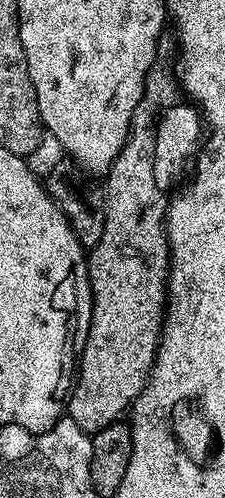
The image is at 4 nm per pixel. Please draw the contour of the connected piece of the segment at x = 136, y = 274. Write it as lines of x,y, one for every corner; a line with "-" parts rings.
154,67
145,77
145,94
141,102
133,112
133,122
129,128
129,138
125,140
123,151
113,161
105,181
105,193
109,198
103,201
103,216
105,222
101,228
101,238
95,248
88,250
89,262
89,286
93,292
93,310
91,311
91,323
87,331
85,345
79,354
79,368
75,374
75,384
67,398
67,417
87,434
94,434
113,422
120,422
126,416
127,410
135,398
141,394
143,387
149,378
149,372
153,369
153,360
157,357
157,348
161,342
161,327
165,324
165,307
167,304
167,290
169,288
169,237
165,233
165,213
169,209
173,177
177,177
185,169
185,160
192,158
198,152
203,141
203,117
200,112
183,96
183,90
175,76
174,70

